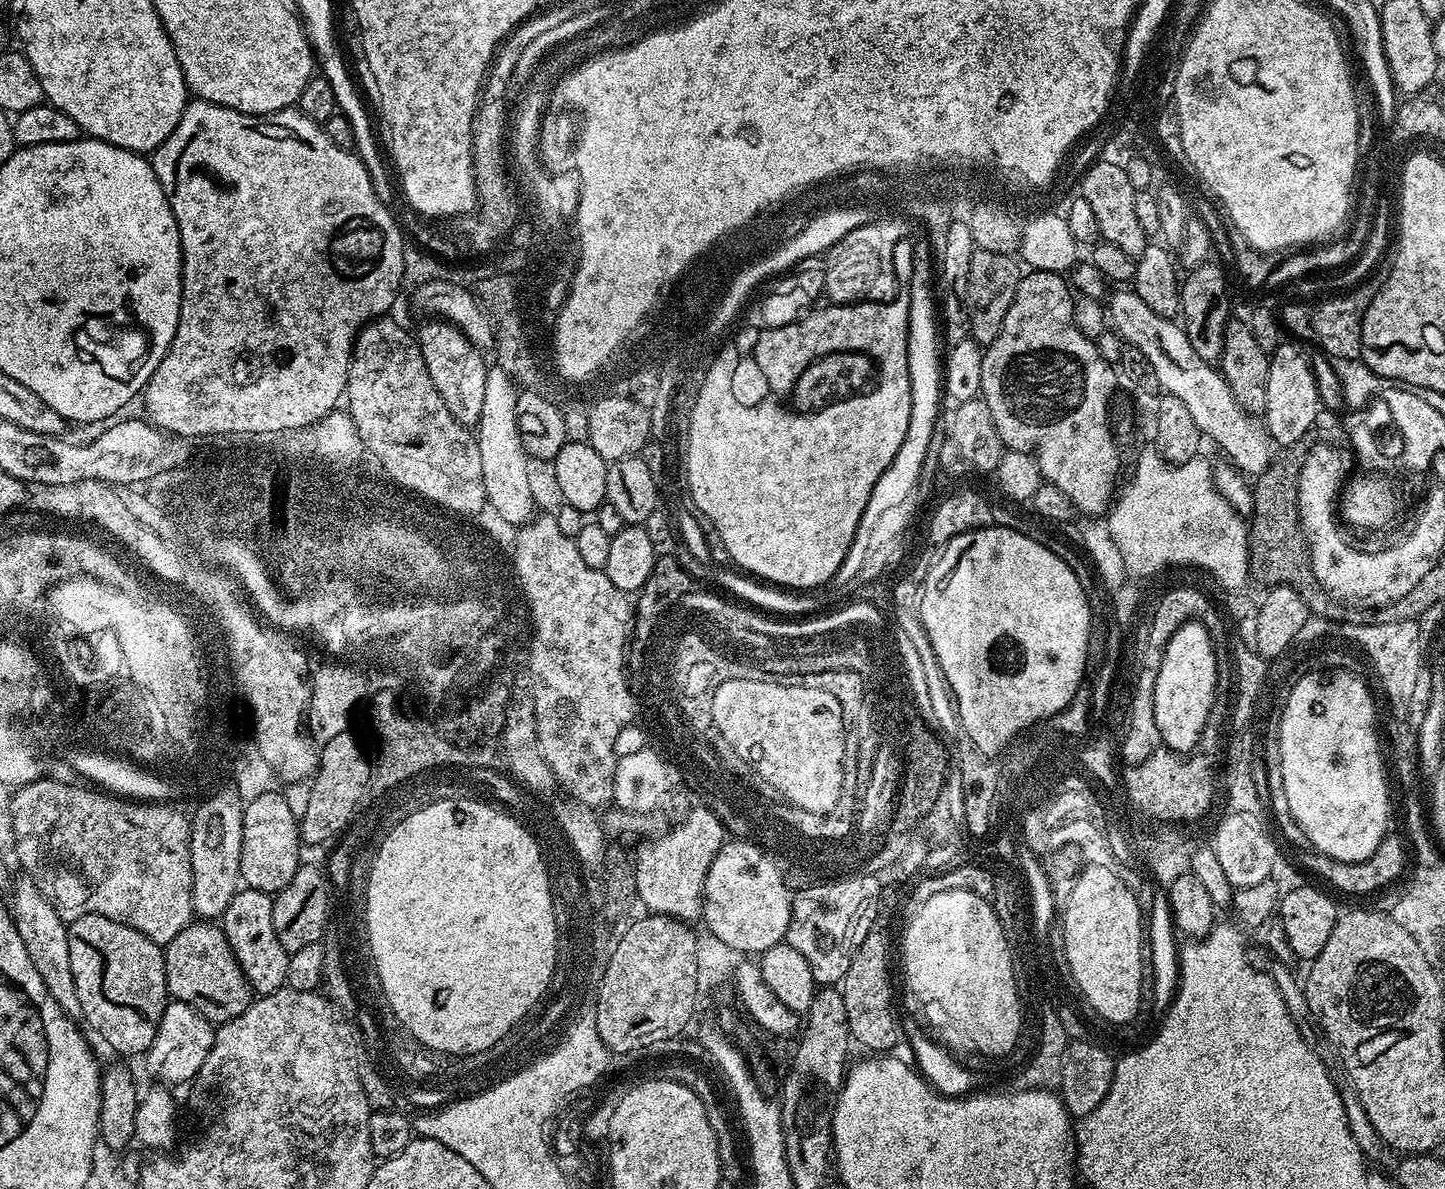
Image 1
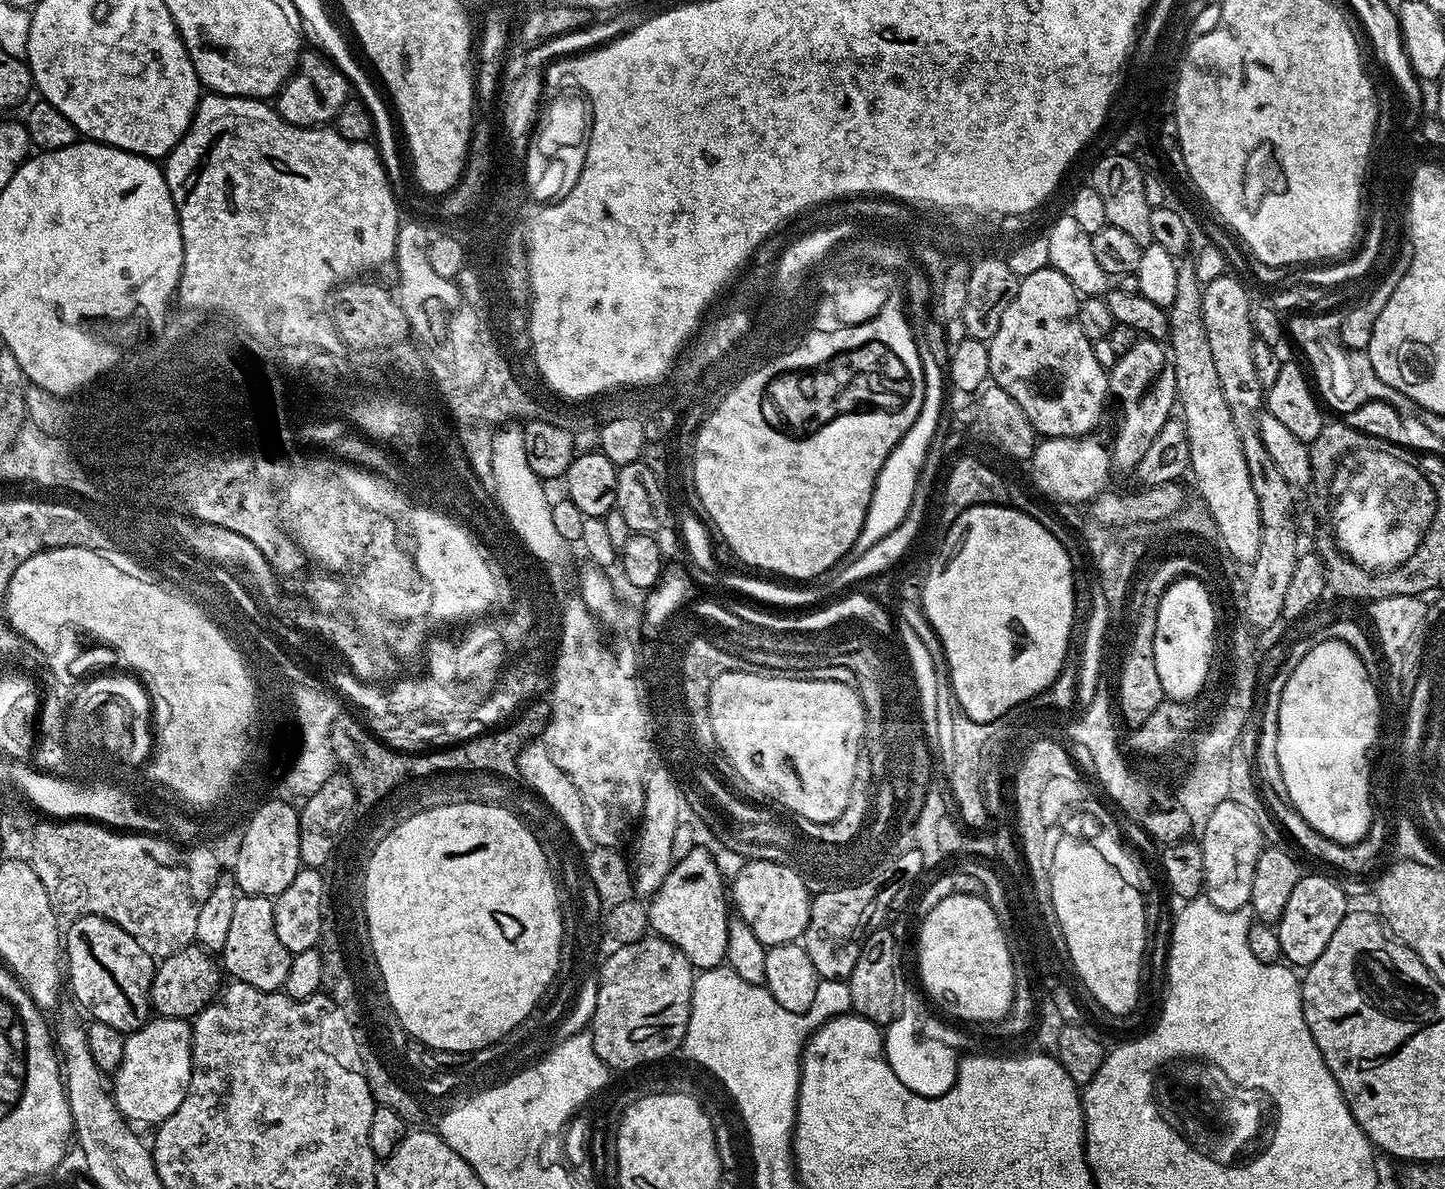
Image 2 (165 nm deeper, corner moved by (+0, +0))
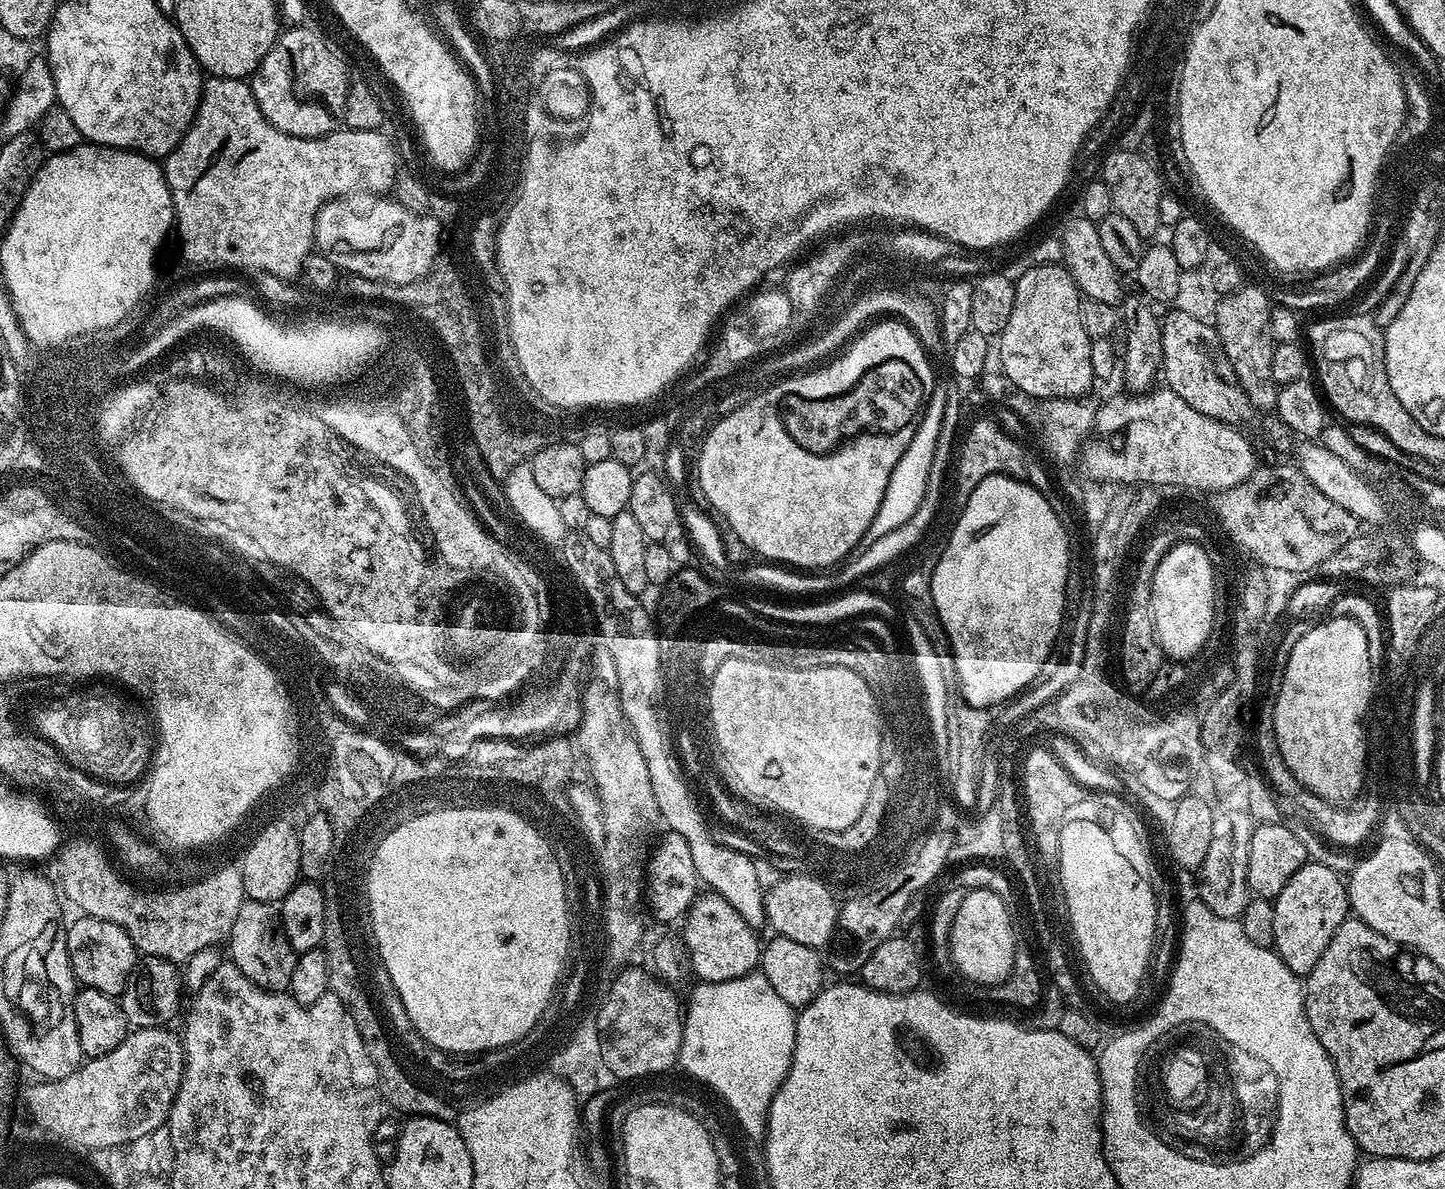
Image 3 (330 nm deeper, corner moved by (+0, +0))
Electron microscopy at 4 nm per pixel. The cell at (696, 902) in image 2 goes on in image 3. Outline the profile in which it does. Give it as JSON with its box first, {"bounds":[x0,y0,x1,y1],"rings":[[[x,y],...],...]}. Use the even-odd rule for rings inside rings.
{"bounds":[682,890,762,984],"rings":[[[711,890],[697,895],[688,908],[683,924],[682,943],[697,981],[705,984],[726,982],[730,978],[742,978],[748,972],[757,971],[762,940],[756,937],[757,929],[753,925],[742,922],[742,914],[738,914],[738,910],[734,910],[726,898]]]}

